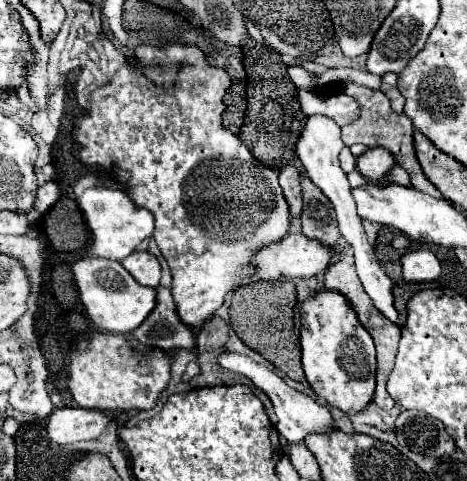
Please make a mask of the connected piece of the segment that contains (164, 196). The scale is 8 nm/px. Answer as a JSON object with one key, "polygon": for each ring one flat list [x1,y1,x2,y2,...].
{"polygon":[[171,41,171,43,159,45,159,47,157,45,139,45,135,49,135,61,125,61,107,85,95,89,89,95,89,105,87,105,85,113,77,119,77,131,75,131,75,141,81,145,81,161,87,165,99,165,115,183,119,183,121,187,125,185,123,191,127,193,127,197,131,201,135,201,139,207,149,209,155,215,153,239,171,267,171,277,173,277,171,295,175,301,175,311,177,311,177,317,193,333,197,333,201,329,201,325,209,317,213,317,215,311,223,305,225,295,233,289,233,283,237,279,237,269,245,269,245,265,249,265,249,257,253,253,257,253,257,249,261,249,261,245,273,243,289,231,289,207,287,207,287,201,283,199,281,187,277,183,277,171,259,163,251,155,251,151,243,145,243,141,223,127,223,117,221,117,225,111,223,97,227,95,229,89,231,89,229,73,223,69,211,67,207,63,203,51,191,43]]}

